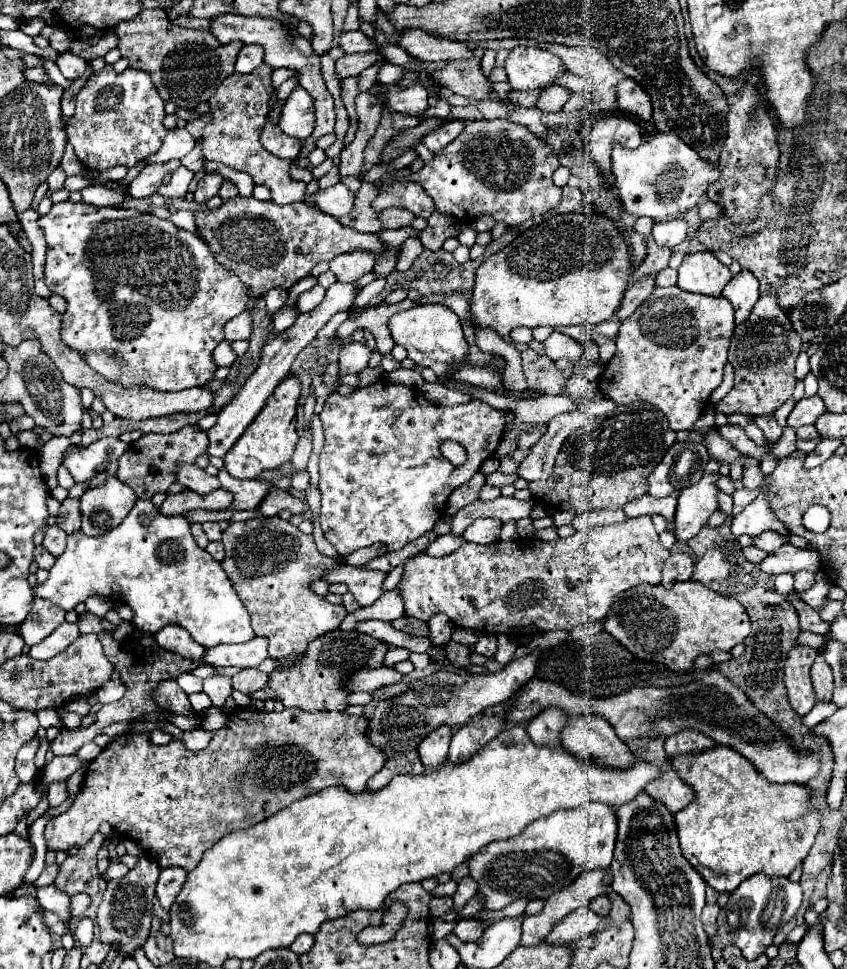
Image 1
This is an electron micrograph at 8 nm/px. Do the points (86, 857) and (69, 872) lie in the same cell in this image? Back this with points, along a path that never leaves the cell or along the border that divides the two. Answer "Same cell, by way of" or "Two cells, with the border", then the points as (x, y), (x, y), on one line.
Same cell, by way of (68, 870)

